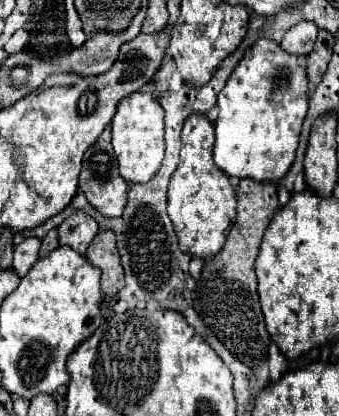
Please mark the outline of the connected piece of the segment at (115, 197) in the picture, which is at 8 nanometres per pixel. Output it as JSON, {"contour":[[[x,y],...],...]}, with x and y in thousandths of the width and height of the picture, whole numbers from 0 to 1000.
{"contour":[[[316,300],[292,334],[251,363],[245,377],[245,406],[233,421],[233,454],[251,464],[257,483],[286,498],[316,522],[351,522],[363,512],[369,483],[375,483],[375,435],[351,421],[345,382],[327,353],[327,305]]]}

